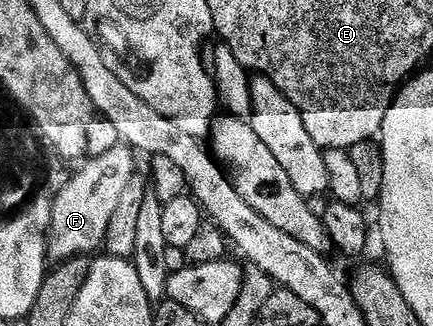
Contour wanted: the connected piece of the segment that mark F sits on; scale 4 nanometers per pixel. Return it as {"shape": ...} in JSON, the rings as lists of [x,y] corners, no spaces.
{"shape":[[[120,143],[101,157],[86,160],[72,178],[69,177],[51,201],[51,225],[47,233],[47,259],[51,263],[66,263],[75,257],[95,255],[104,248],[109,231],[109,219],[113,219],[113,210],[121,199],[125,188],[129,187],[137,169],[135,169],[135,151],[131,146]]]}

